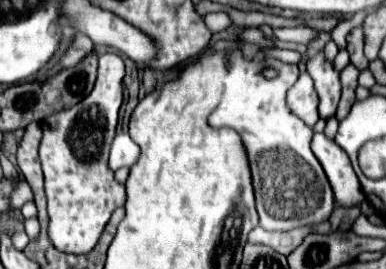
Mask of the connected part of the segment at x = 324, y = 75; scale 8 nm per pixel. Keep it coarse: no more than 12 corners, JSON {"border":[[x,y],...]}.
{"border":[[324,51],[308,59],[306,71],[320,97],[320,117],[336,113],[340,71]]}

